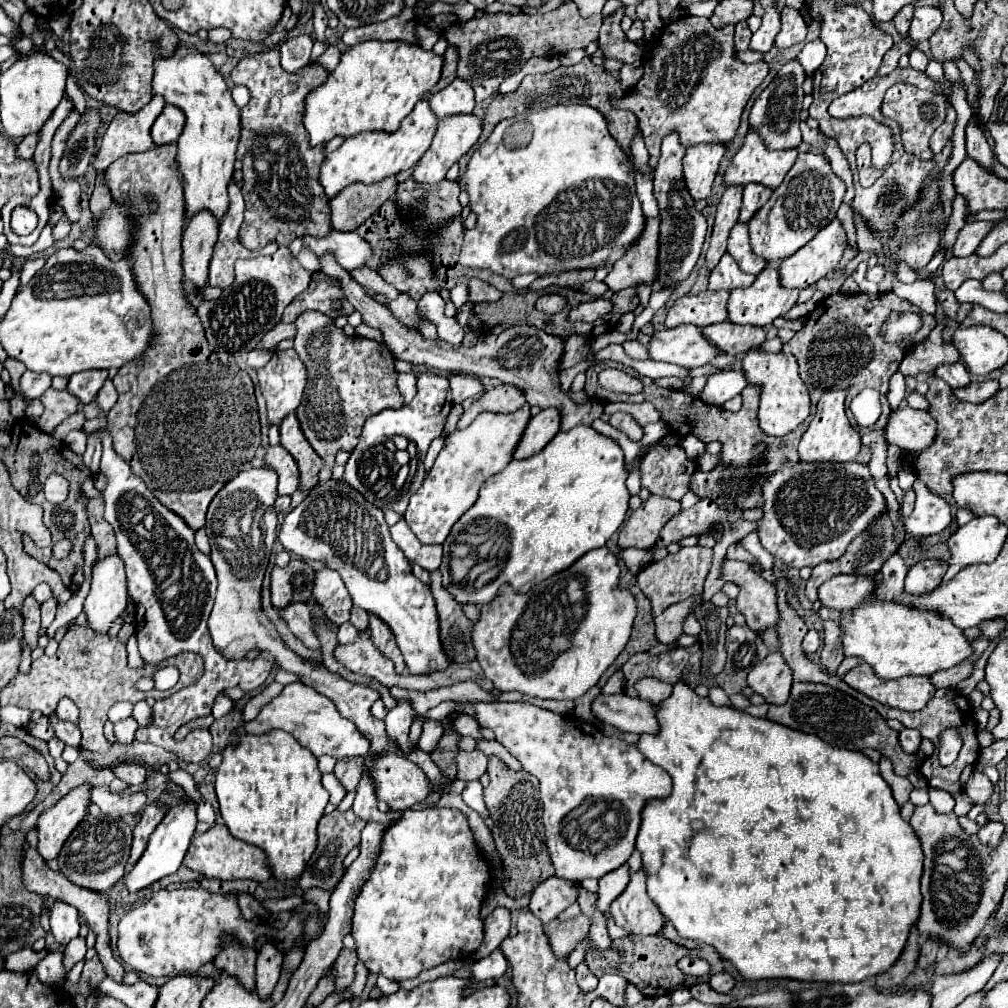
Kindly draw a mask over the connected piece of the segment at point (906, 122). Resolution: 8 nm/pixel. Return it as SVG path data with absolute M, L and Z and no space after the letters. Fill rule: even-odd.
M897 82L895 86L891 86L883 98L881 104L881 112L885 118L895 120L901 128L901 144L905 148L905 152L915 154L921 160L931 160L933 152L929 150L929 138L935 132L937 126L941 126L941 122L945 122L947 116L947 98L943 94L937 94L933 90L919 90L911 84L905 82Z

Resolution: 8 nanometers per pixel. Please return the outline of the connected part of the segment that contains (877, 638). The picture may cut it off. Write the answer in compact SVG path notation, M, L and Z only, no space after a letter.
M889 600L863 602L853 612L843 616L841 624L845 630L845 654L857 656L867 662L881 680L895 680L901 676L933 676L939 670L947 670L961 664L973 654L973 648L965 634L953 622L949 622L949 618L941 618L923 610L913 610Z

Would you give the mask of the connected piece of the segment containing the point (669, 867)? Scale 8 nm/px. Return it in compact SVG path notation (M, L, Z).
M677 682L673 686L673 694L661 702L661 734L643 734L637 748L645 754L645 758L667 770L673 778L671 796L665 800L653 800L645 806L637 836L637 850L643 856L643 870L647 870L647 892L651 900L683 938L701 940L713 946L747 980L787 978L803 982L847 984L879 976L897 962L907 944L911 928L919 920L923 850L911 824L901 818L899 806L887 782L881 778L875 762L861 752L833 748L815 734L777 726L775 722L767 722L767 718L753 718L751 714L735 708L717 708L707 698L699 698L683 682Z

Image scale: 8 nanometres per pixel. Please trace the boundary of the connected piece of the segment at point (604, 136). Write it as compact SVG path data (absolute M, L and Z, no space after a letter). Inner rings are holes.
M551 106L527 114L525 120L533 126L533 138L525 148L505 148L503 134L511 120L503 120L475 150L461 176L459 184L467 190L469 206L477 214L477 226L465 232L461 264L487 268L509 280L527 272L545 276L585 266L611 266L637 240L645 216L633 186L633 168L611 138L605 118L591 106Z

